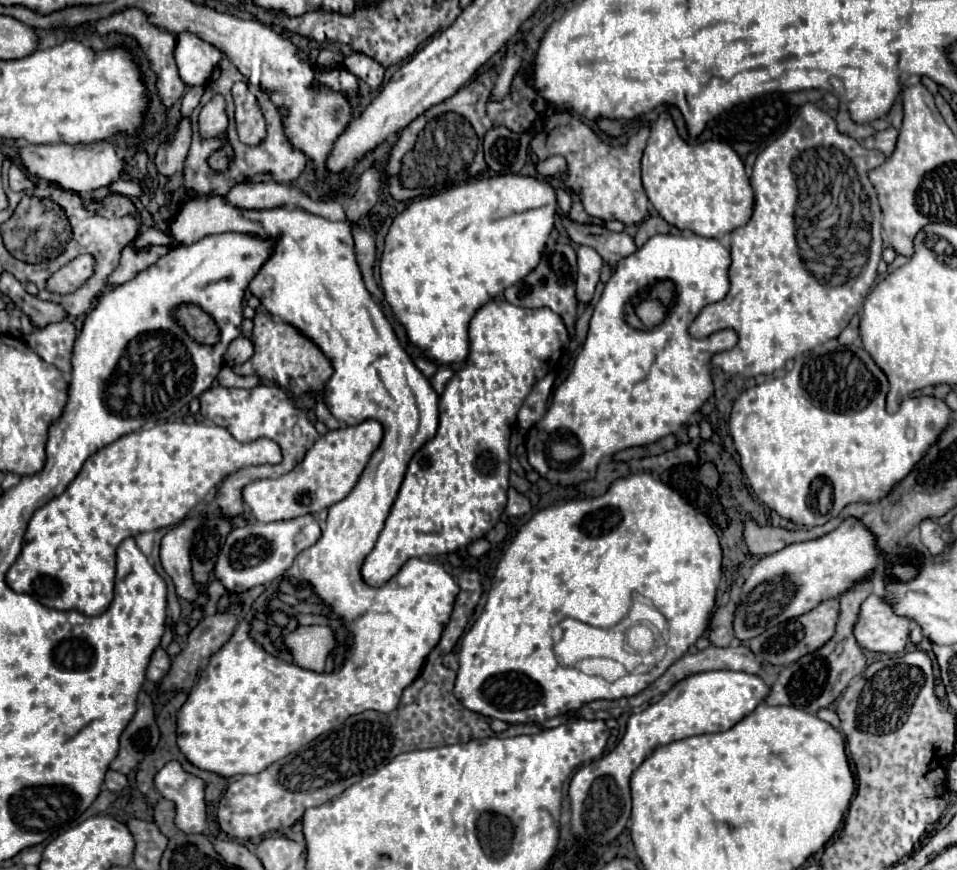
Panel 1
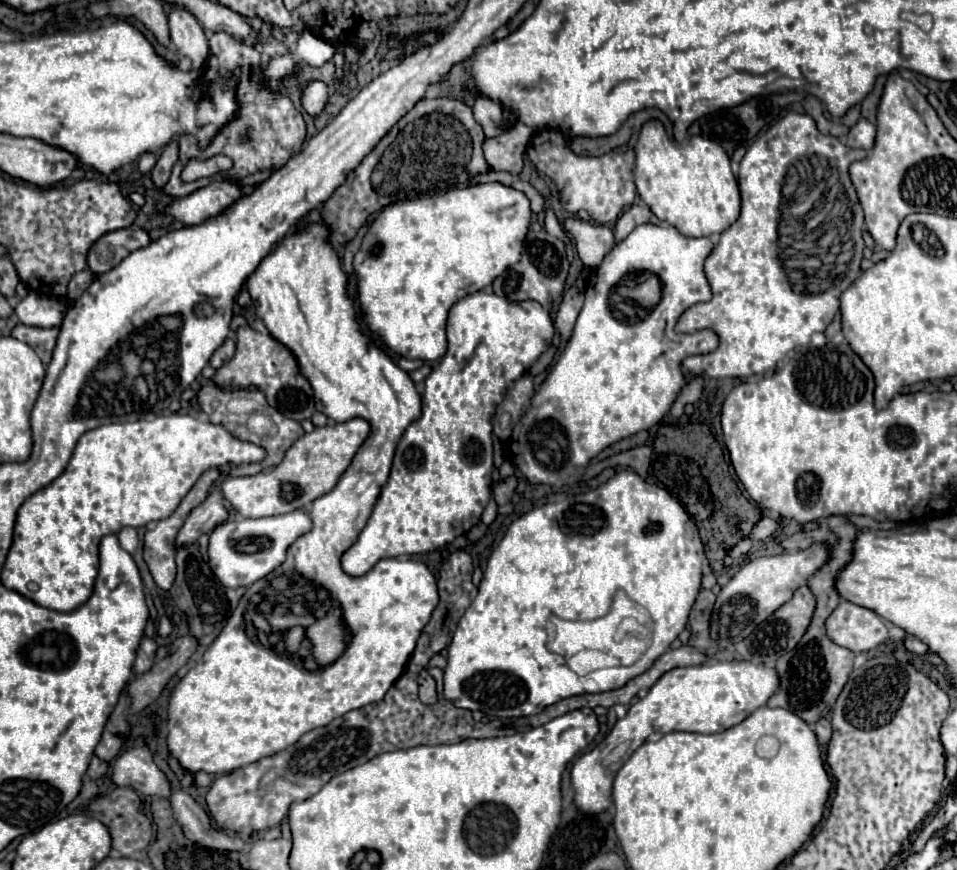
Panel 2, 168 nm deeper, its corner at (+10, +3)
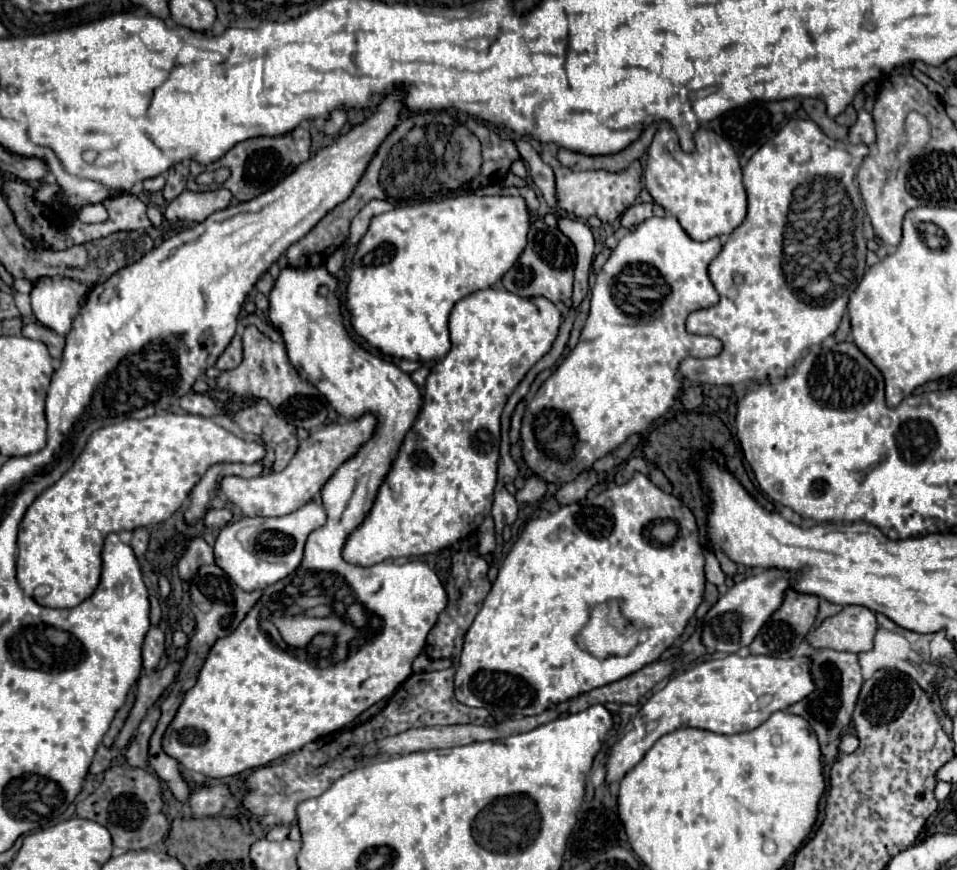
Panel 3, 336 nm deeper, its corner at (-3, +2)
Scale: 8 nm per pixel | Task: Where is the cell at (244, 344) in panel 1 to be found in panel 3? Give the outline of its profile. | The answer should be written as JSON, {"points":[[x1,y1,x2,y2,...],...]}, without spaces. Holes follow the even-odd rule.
{"points":[[235,335,233,339,231,339,231,343,227,345,227,349,219,355,219,359,217,359,217,363,215,363,215,367,219,369,219,371,227,371,227,369,235,369,239,363,241,363,241,359,243,359,243,347,241,347,241,337,239,335]]}

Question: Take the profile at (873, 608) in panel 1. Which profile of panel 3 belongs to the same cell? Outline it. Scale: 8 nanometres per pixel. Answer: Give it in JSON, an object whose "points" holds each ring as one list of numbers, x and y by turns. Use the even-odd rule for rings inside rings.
{"points":[[847,605,833,617,827,617,813,633,805,637,805,643,813,649,835,651,871,651,877,631,875,613,861,605]]}

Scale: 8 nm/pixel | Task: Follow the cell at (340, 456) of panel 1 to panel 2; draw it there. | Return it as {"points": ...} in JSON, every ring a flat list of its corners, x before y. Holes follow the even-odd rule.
{"points":[[352,418,336,426,314,428,314,432,304,434,290,446,284,460,272,472,226,478,220,484,224,498,244,518,278,516,278,514,306,508,318,496,324,496,326,492,330,492,330,488,334,488,334,484,338,482,338,476,346,472,346,468,350,466,350,460,354,458,362,442,368,438,368,434,370,434,370,424,362,418]]}

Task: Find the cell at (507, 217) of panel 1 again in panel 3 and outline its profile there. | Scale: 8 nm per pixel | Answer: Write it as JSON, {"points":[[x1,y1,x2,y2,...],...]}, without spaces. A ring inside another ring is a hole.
{"points":[[474,192,458,194,447,197,439,201,429,200,423,203,413,203,413,205,398,205,383,215,377,215,371,219,367,233,357,245,357,251,353,255,353,267,349,275,349,285,347,285,347,309,351,315,351,325,359,337,363,337,371,347,379,349,385,355,397,357,397,359,409,359,409,361,437,361,447,355,451,349,451,341,447,337,447,317,459,301,459,297,467,297,467,293,473,293,475,289,487,289,495,285,507,269,517,261,517,257,523,253,525,243,527,243,527,229,529,229,529,213,527,205,521,197,479,197]]}

